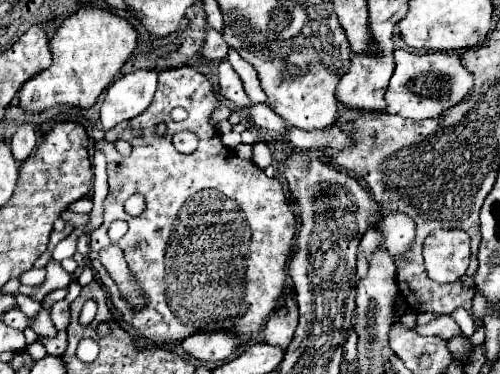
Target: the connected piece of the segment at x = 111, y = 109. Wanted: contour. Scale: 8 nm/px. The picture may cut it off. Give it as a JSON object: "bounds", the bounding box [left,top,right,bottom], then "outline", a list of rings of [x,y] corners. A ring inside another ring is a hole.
{"bounds":[100,70,156,132],"outline":[[[136,70],[114,80],[100,108],[100,130],[108,132],[118,122],[138,116],[148,108],[156,90],[156,70]]]}

